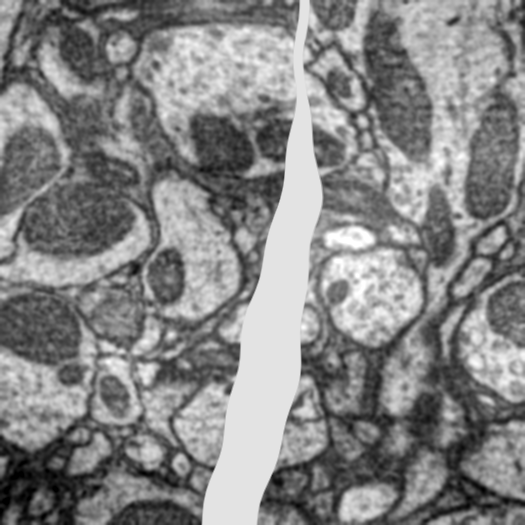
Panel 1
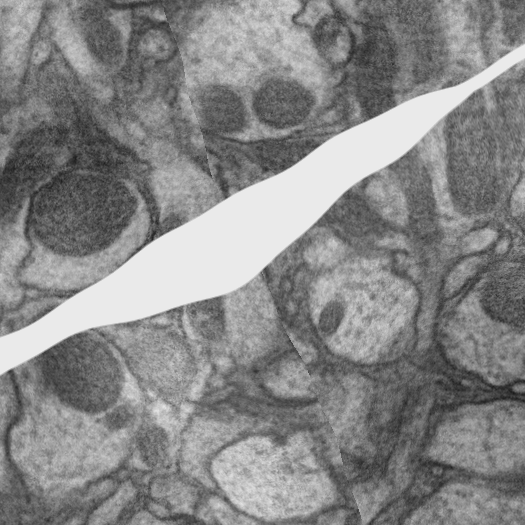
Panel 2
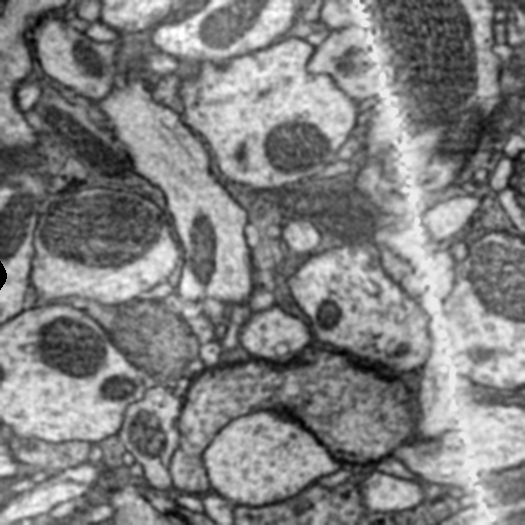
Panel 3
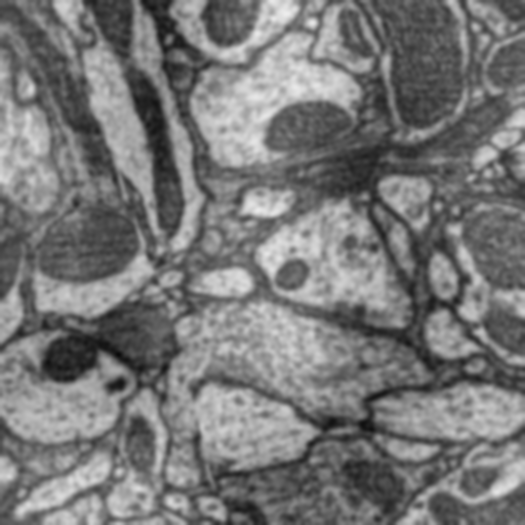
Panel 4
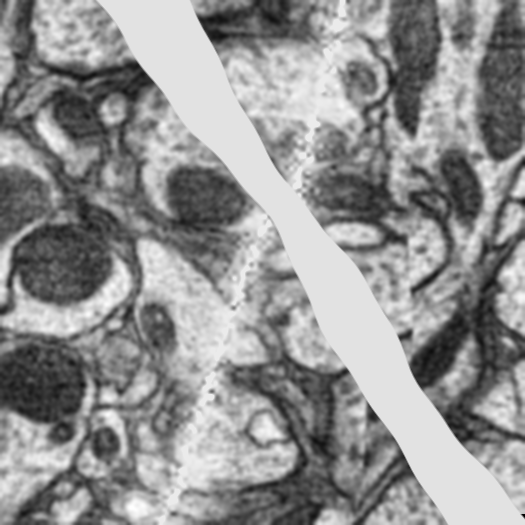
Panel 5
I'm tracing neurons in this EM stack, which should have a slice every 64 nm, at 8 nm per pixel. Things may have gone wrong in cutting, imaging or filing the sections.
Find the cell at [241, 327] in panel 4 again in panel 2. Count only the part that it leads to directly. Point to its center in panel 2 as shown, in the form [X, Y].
[343, 410]

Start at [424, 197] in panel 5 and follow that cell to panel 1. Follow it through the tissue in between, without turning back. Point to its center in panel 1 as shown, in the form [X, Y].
[419, 257]

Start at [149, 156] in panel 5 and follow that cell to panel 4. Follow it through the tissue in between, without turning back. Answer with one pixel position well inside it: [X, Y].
[274, 110]

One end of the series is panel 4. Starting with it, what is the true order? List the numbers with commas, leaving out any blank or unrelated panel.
4, 3, 2, 1, 5

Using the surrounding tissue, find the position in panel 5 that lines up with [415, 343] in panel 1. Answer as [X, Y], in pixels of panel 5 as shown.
[441, 292]

